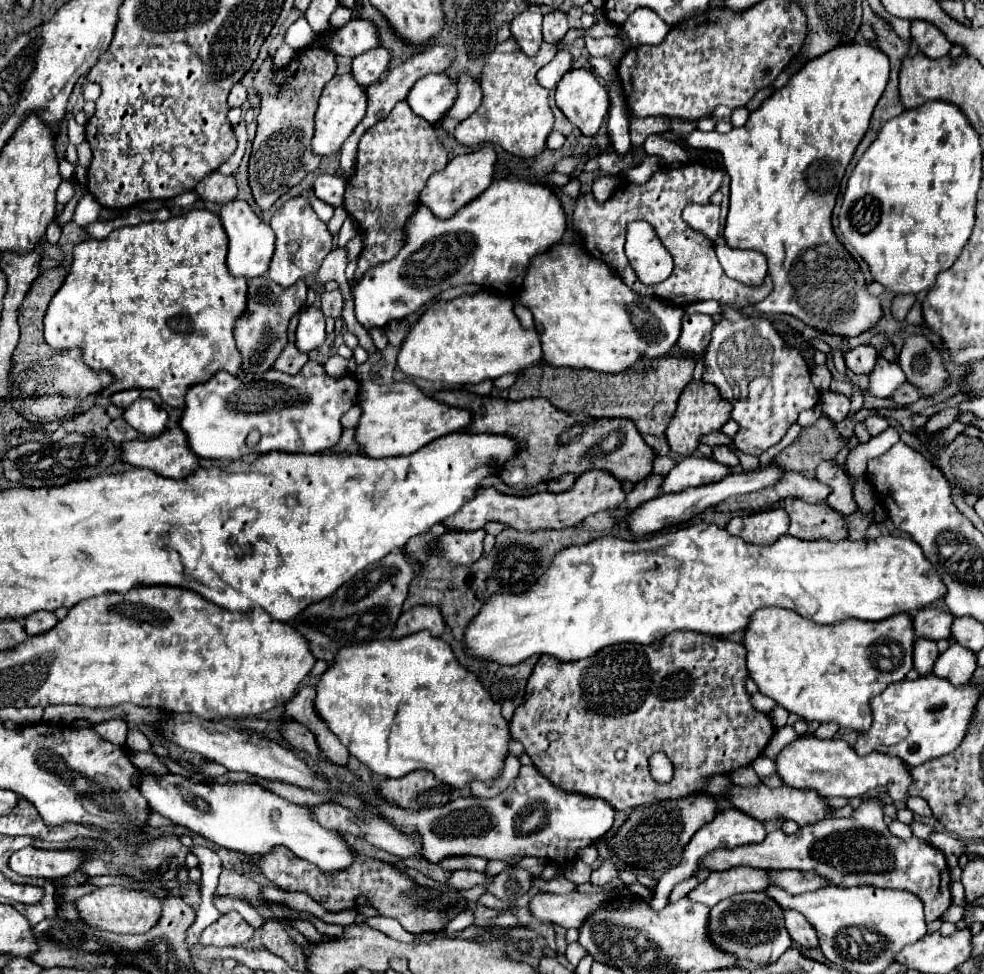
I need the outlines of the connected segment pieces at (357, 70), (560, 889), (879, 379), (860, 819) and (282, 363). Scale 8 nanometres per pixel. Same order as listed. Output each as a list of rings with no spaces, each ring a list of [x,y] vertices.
[[[370,49],[352,59],[352,77],[358,85],[368,87],[370,83],[378,81],[378,77],[386,71],[390,63],[390,53],[386,49]]]
[[[558,875],[558,877],[554,877],[554,879],[550,879],[550,881],[542,881],[542,879],[534,879],[534,887],[538,887],[538,889],[544,889],[544,891],[548,891],[548,893],[574,893],[574,883],[570,883],[568,879],[564,879],[562,875]]]
[[[878,355],[874,371],[868,375],[868,387],[862,391],[868,391],[874,397],[890,397],[904,381],[906,377],[902,369],[898,365],[888,363],[882,355]]]
[[[866,799],[858,809],[854,809],[850,817],[822,821],[820,825],[806,825],[792,835],[786,835],[782,829],[776,829],[768,833],[762,843],[742,845],[736,849],[716,849],[700,859],[692,875],[702,869],[726,871],[738,865],[756,865],[762,869],[814,871],[830,879],[830,883],[836,887],[870,885],[882,889],[910,891],[922,901],[926,923],[940,919],[944,911],[952,905],[952,895],[948,887],[950,873],[944,853],[918,837],[894,837],[884,821],[880,799]]]
[[[288,343],[284,347],[284,353],[280,353],[274,369],[282,371],[282,373],[288,373],[288,375],[296,375],[296,373],[300,373],[300,369],[306,361],[308,361],[308,355],[300,353],[294,343]]]

